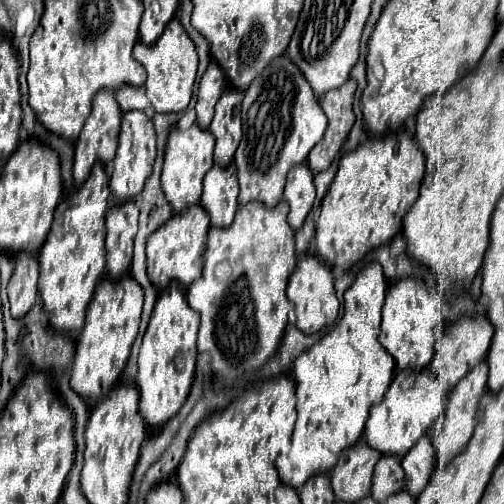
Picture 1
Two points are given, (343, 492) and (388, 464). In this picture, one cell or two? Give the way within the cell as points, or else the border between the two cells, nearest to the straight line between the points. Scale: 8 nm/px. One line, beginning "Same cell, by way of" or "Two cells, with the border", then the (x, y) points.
Two cells, with the border (371, 494), (374, 470), (382, 454)

